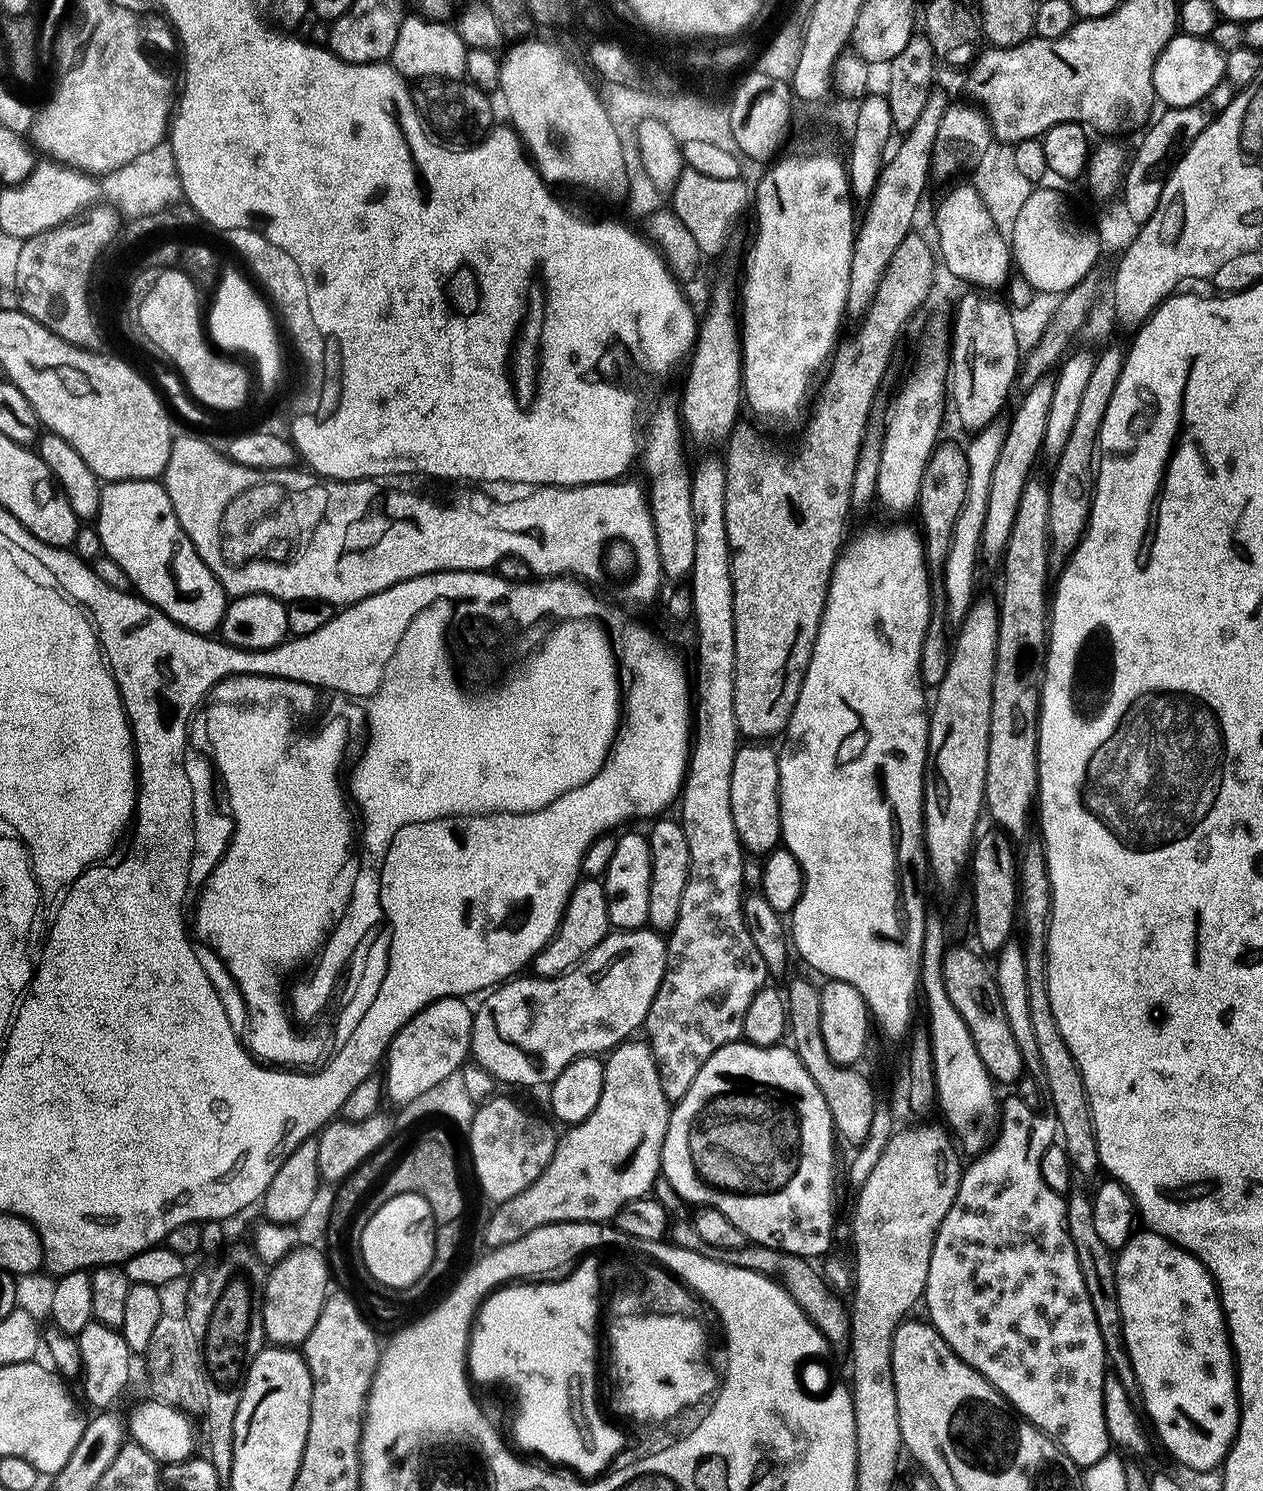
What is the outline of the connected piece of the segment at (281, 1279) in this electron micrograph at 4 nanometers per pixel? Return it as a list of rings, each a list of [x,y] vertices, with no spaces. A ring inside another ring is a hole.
[[[298,1247],[271,1269],[267,1290],[264,1292],[263,1326],[267,1341],[275,1347],[298,1348],[316,1328],[330,1296],[328,1286],[332,1272],[323,1251]]]

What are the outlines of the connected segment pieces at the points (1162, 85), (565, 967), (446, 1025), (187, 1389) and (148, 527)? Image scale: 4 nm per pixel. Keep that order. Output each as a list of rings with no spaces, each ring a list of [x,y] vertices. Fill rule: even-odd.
[[[1176,35],[1155,66],[1153,82],[1157,99],[1173,111],[1197,107],[1221,84],[1226,72],[1226,60],[1225,53],[1209,39]]]
[[[598,879],[588,880],[576,885],[574,894],[564,911],[564,921],[560,923],[560,929],[556,936],[536,955],[534,965],[535,975],[541,980],[553,980],[559,976],[565,976],[571,972],[577,964],[580,964],[599,946],[610,934],[612,924],[610,913],[607,910],[607,890]]]
[[[467,999],[439,1000],[417,1014],[394,1038],[386,1057],[386,1096],[397,1106],[412,1104],[438,1082],[457,1075],[472,1051],[474,1008]]]
[[[165,1314],[160,1318],[144,1360],[148,1362],[150,1386],[153,1399],[157,1403],[202,1416],[209,1398],[209,1383],[201,1362],[200,1347],[194,1335],[193,1321],[185,1316]]]
[[[130,480],[117,481],[109,483],[103,487],[100,498],[100,510],[96,519],[98,526],[98,534],[102,542],[103,548],[110,556],[111,560],[122,570],[123,574],[128,578],[129,582],[136,588],[136,594],[148,604],[154,605],[160,612],[166,614],[180,628],[188,629],[193,635],[210,636],[221,629],[224,623],[224,616],[227,612],[227,607],[230,603],[227,592],[222,587],[220,580],[213,574],[209,568],[204,565],[201,556],[197,553],[197,548],[194,547],[192,540],[186,535],[184,527],[181,526],[177,518],[177,512],[174,510],[173,503],[170,502],[170,496],[164,486],[159,481],[150,480]]]

